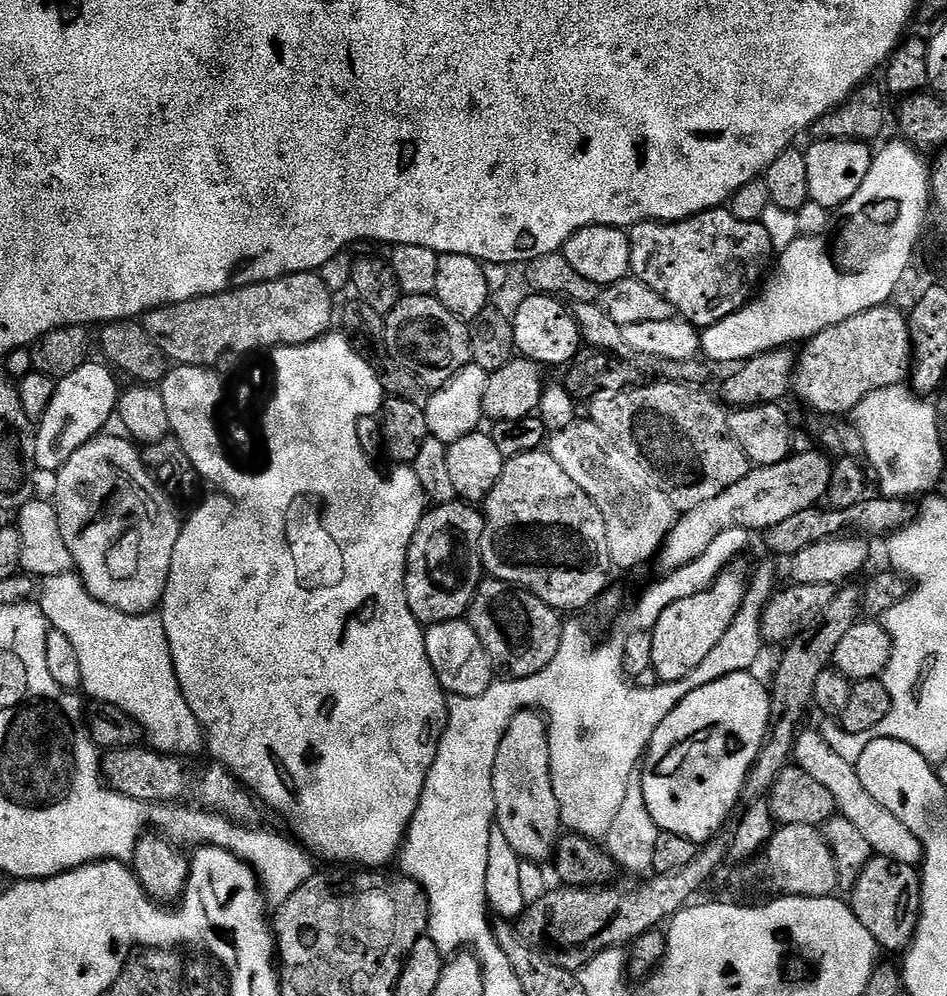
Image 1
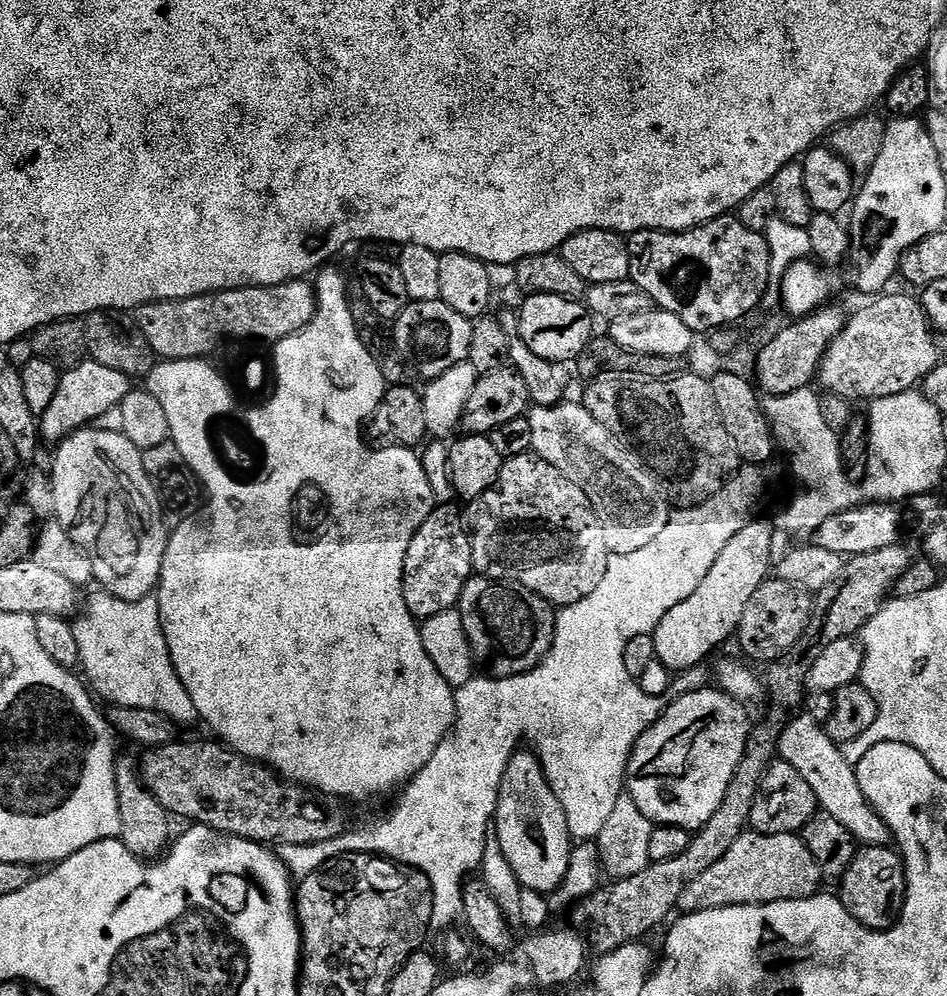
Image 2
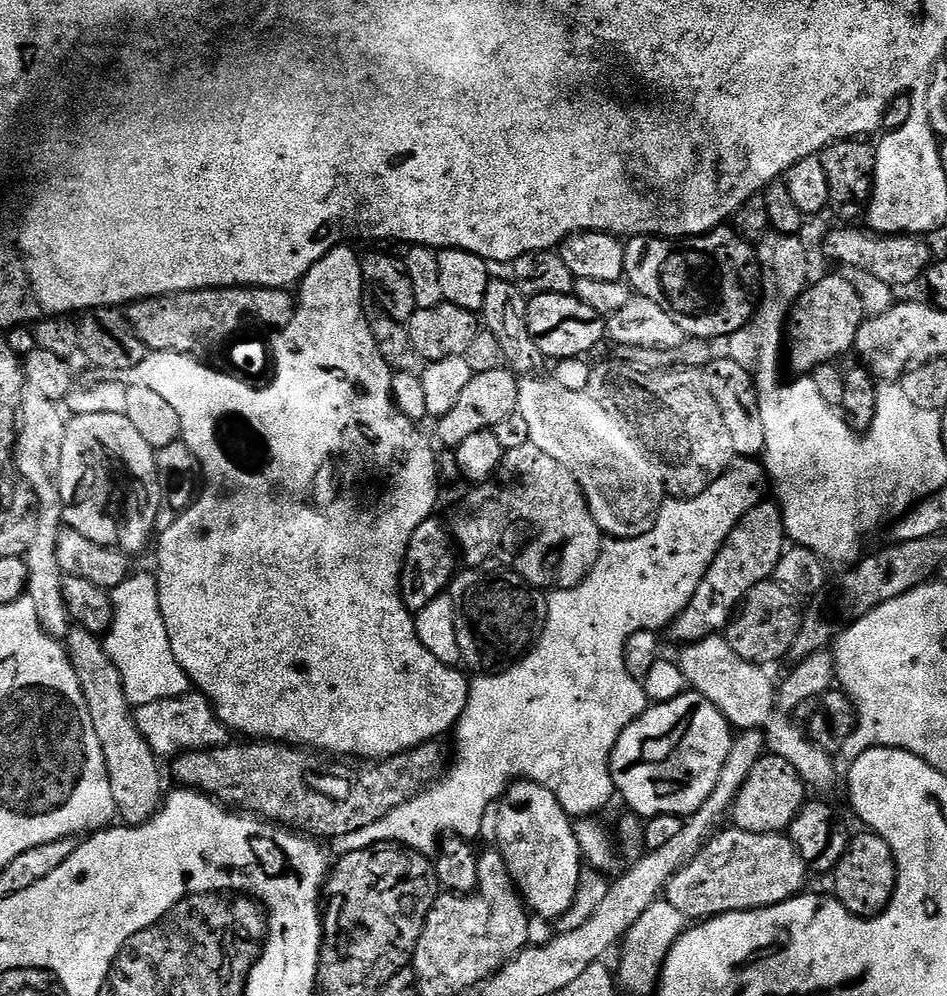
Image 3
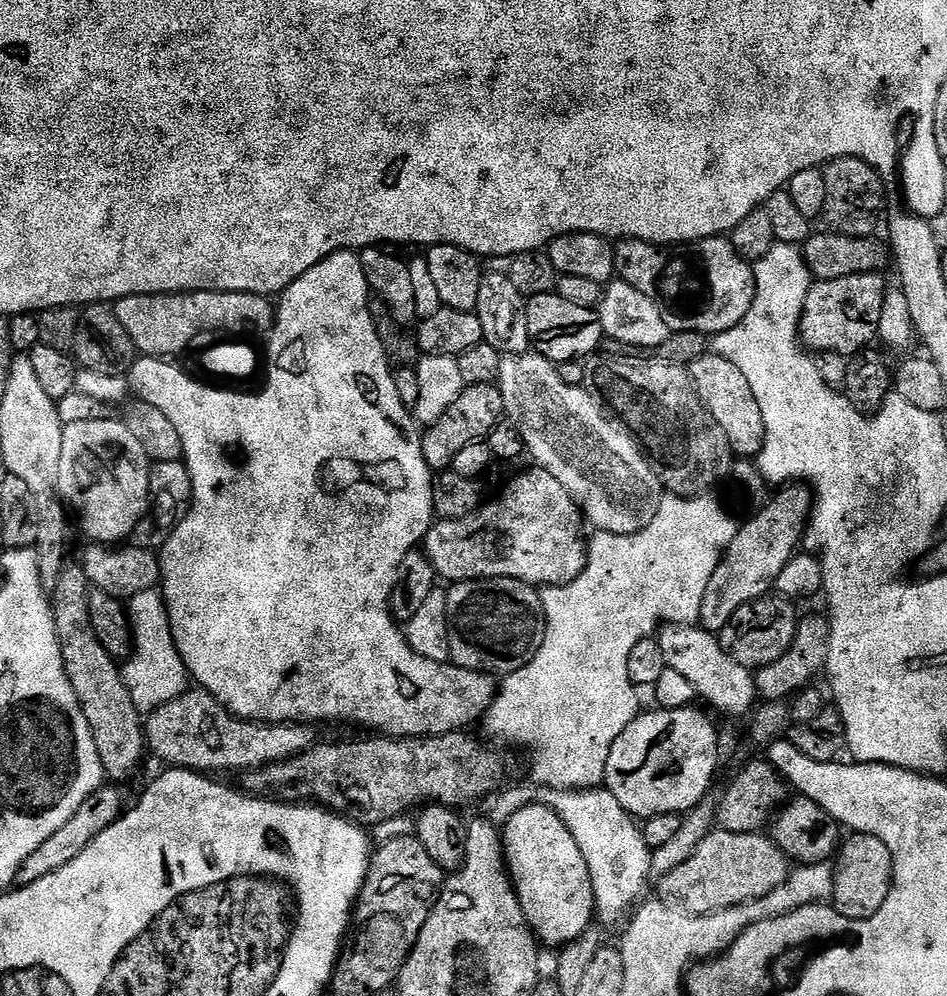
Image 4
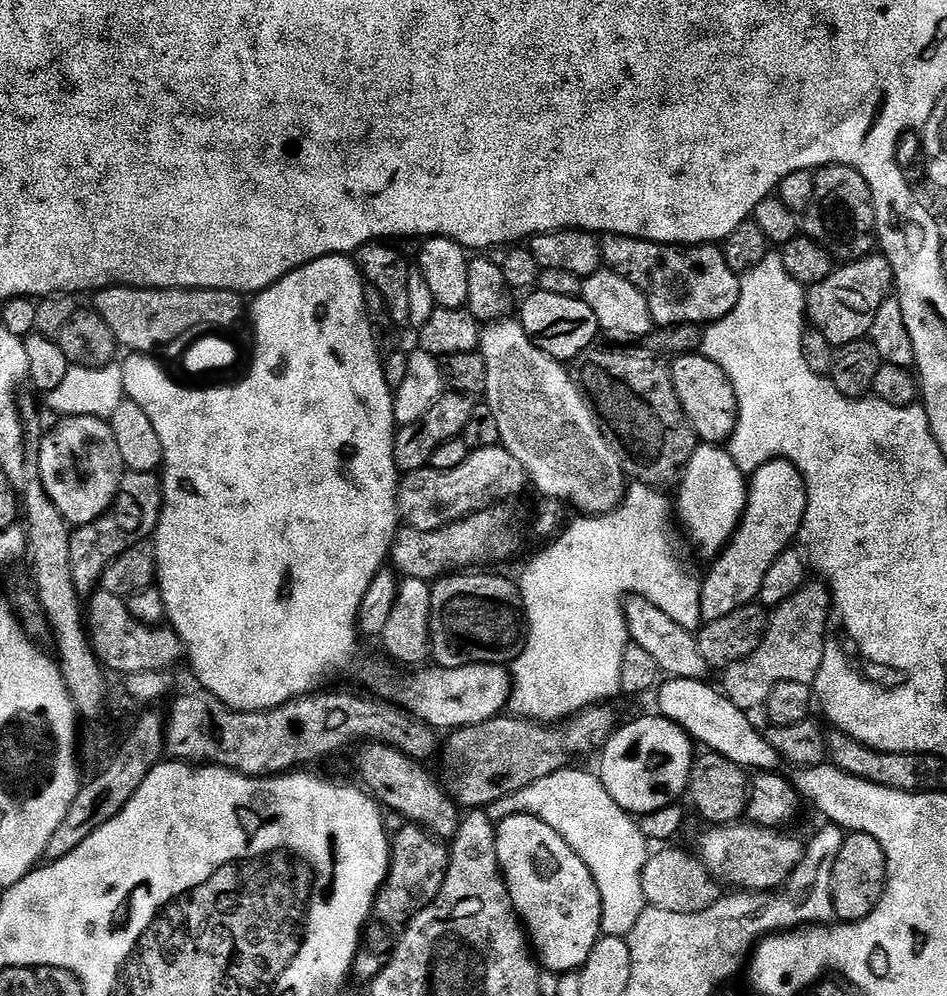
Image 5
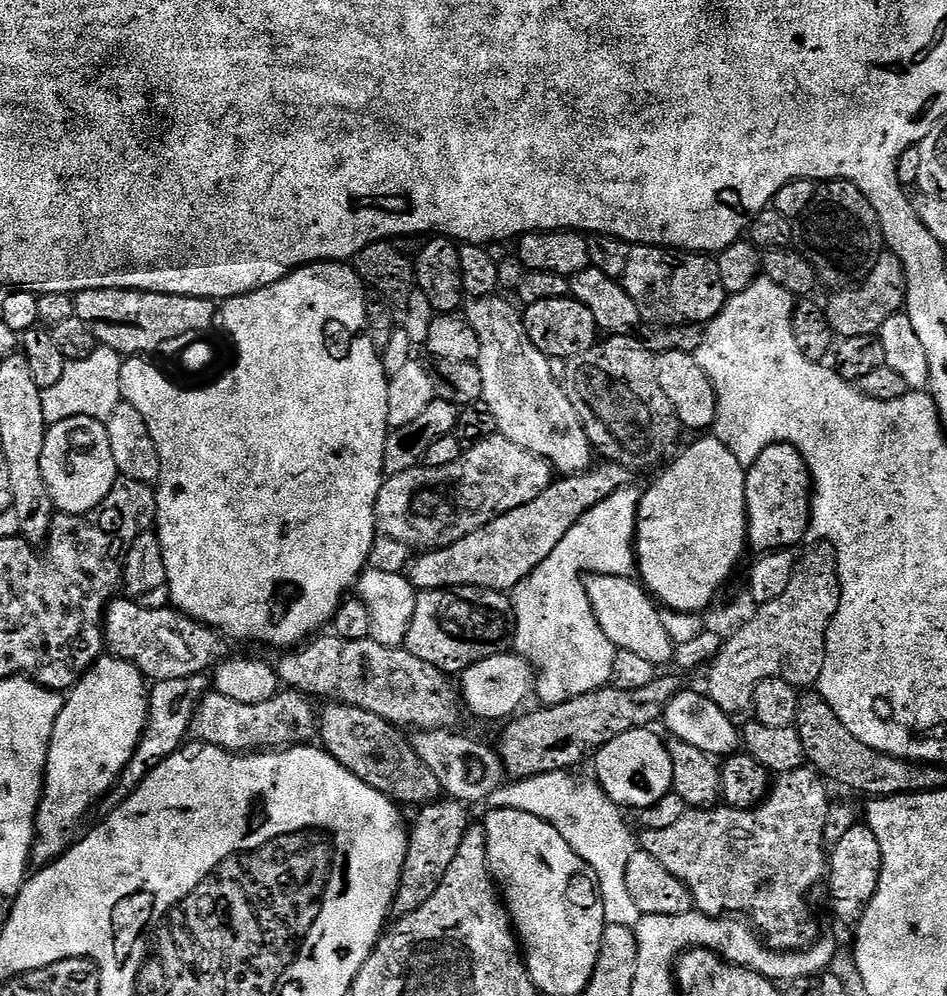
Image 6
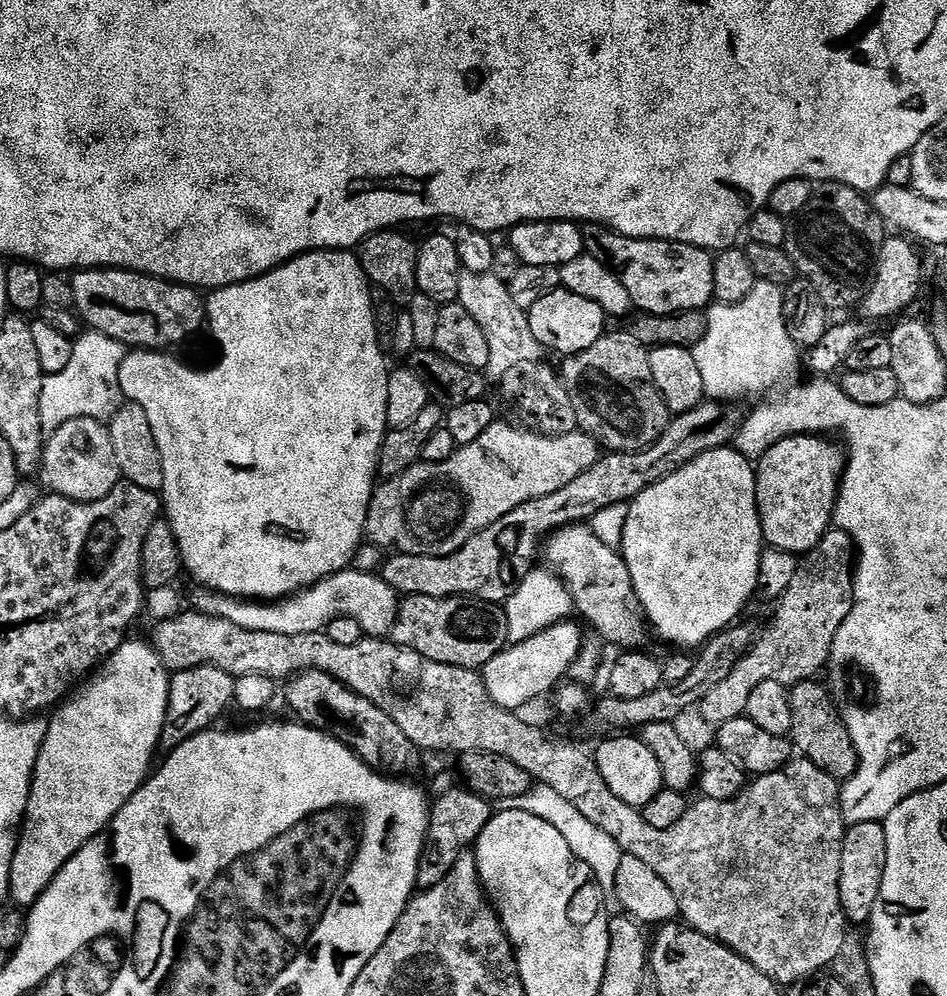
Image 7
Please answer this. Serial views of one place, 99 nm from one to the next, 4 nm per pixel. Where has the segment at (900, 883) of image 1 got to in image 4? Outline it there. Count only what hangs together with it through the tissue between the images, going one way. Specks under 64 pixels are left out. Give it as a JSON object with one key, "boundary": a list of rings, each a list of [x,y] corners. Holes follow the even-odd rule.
{"boundary":[[[865,832],[849,837],[841,843],[834,857],[834,890],[830,904],[846,918],[869,920],[882,910],[882,902],[886,902],[892,889],[892,855],[890,850],[886,850],[886,842],[882,842],[882,838],[874,838]]]}

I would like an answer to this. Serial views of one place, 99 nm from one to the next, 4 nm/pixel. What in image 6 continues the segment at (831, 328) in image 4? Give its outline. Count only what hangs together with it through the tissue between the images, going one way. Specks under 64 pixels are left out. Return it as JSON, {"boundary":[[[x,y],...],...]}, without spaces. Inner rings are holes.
{"boundary":[[[887,250],[881,252],[875,264],[871,265],[870,271],[865,275],[863,281],[855,286],[842,288],[831,293],[832,297],[826,301],[826,309],[829,326],[837,337],[847,338],[849,336],[874,336],[879,333],[880,327],[891,315],[901,311],[908,299],[906,290],[906,274],[902,270],[902,262],[893,252]]]}

